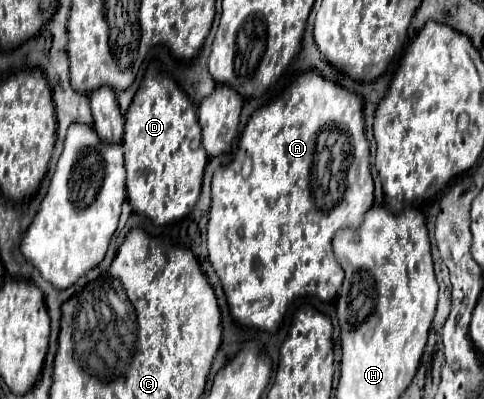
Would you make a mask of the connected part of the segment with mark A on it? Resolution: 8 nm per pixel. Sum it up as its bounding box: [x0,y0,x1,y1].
[207,71,375,331]

